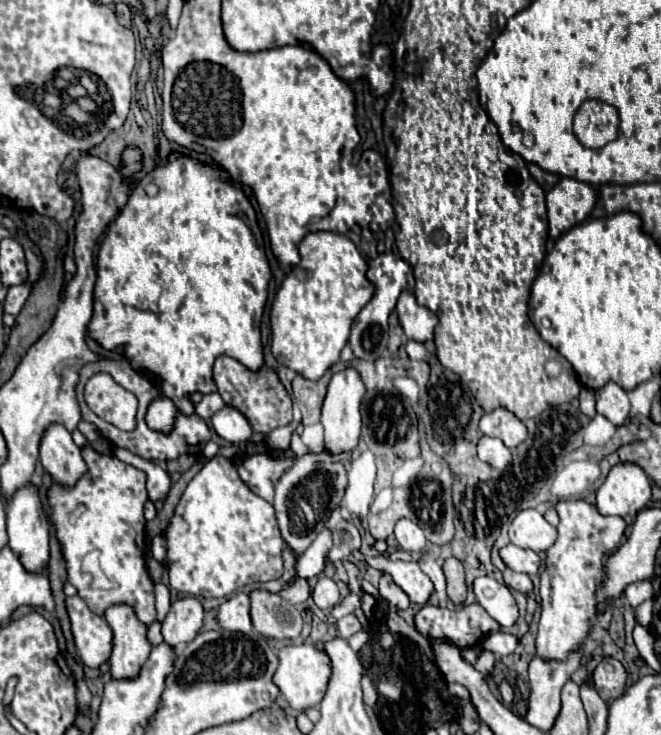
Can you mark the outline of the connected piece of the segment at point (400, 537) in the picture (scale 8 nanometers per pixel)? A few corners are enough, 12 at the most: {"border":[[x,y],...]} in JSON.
{"border":[[408,518],[396,522],[394,536],[406,552],[426,546],[422,528]]}

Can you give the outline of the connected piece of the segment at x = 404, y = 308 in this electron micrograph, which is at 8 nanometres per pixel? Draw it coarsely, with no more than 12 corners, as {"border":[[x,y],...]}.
{"border":[[410,292],[396,304],[408,340],[434,336],[438,316],[420,306]]}

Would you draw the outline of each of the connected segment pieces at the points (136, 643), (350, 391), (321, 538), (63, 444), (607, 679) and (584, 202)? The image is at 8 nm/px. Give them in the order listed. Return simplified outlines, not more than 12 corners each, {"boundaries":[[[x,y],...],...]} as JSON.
{"boundaries":[[[130,604],[104,618],[114,632],[112,678],[134,678],[148,660],[148,626]],[[356,368],[332,376],[320,418],[326,450],[356,448],[366,386]],[[324,528],[296,560],[298,576],[316,576],[332,548],[332,530]],[[52,424],[40,462],[54,484],[74,488],[88,470],[70,432]],[[606,656],[592,672],[606,702],[620,698],[628,674],[616,658]],[[562,178],[546,194],[550,236],[586,220],[598,192]]]}

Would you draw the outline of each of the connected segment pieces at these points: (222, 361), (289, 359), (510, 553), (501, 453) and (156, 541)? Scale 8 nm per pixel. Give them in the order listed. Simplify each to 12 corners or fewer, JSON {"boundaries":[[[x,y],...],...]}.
{"boundaries":[[[214,362],[222,400],[256,434],[292,422],[292,398],[276,368]],[[308,234],[272,302],[274,358],[318,380],[374,286],[350,238]],[[514,544],[500,550],[500,558],[514,572],[534,576],[540,556]],[[480,438],[478,456],[498,470],[512,460],[504,442]],[[162,536],[152,538],[152,556],[162,564],[166,544]]]}

